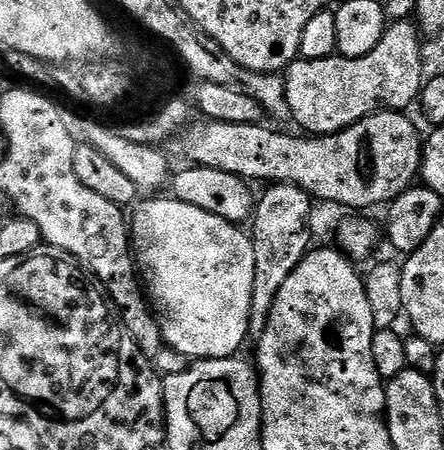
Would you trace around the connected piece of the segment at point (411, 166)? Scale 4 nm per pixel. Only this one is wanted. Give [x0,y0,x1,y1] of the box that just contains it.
[183,109,423,209]

